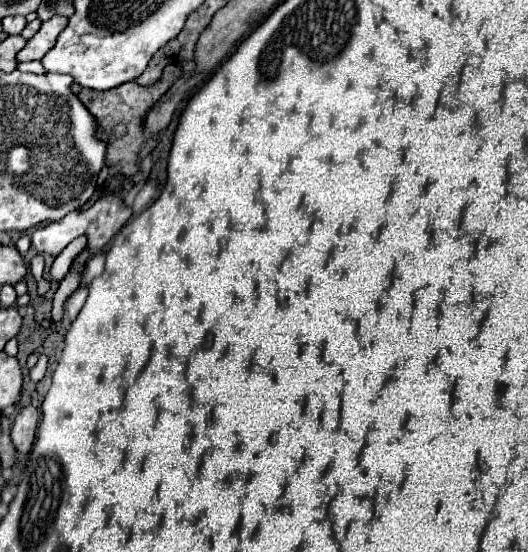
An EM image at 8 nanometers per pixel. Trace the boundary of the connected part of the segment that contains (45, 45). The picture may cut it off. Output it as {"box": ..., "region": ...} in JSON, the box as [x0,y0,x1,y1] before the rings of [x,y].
{"box":[16,16,68,62],"region":[[[52,16],[50,20],[42,22],[42,28],[36,32],[32,40],[26,42],[26,46],[18,52],[16,60],[26,62],[26,60],[42,60],[42,56],[54,46],[58,34],[64,30],[68,24],[68,18],[64,16]]]}

